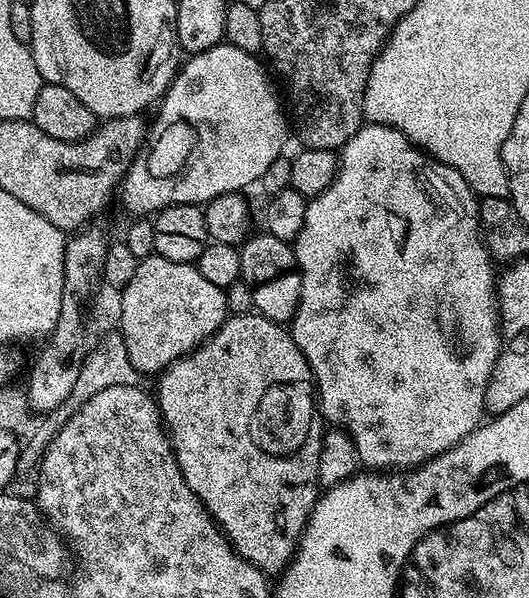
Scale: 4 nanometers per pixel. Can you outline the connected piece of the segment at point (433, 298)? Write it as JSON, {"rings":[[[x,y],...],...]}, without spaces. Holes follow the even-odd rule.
{"rings":[[[375,124],[361,125],[356,135],[339,151],[338,157],[340,159],[340,167],[336,173],[334,184],[330,184],[330,188],[326,188],[326,192],[322,192],[316,198],[309,201],[308,207],[306,208],[306,220],[302,224],[302,232],[298,232],[298,236],[294,239],[294,253],[296,255],[296,265],[300,272],[300,279],[302,280],[302,288],[300,289],[300,306],[297,308],[295,316],[292,317],[290,329],[292,331],[293,340],[298,344],[302,356],[306,356],[306,360],[312,369],[312,377],[318,395],[318,405],[325,423],[342,429],[351,436],[354,440],[354,444],[358,448],[358,456],[360,457],[361,463],[363,463],[369,471],[403,472],[422,466],[425,462],[430,461],[431,458],[437,458],[440,454],[444,454],[450,448],[457,446],[463,438],[470,436],[470,432],[474,432],[477,426],[481,425],[483,418],[480,417],[485,417],[484,397],[486,396],[486,388],[488,387],[488,383],[492,380],[492,375],[496,373],[496,362],[500,358],[501,347],[501,343],[498,341],[500,319],[497,317],[498,299],[496,296],[494,270],[492,274],[494,259],[488,253],[487,246],[485,246],[485,239],[482,237],[482,226],[478,221],[477,215],[475,213],[463,214],[462,211],[455,210],[452,206],[447,206],[442,199],[435,198],[435,196],[432,195],[431,188],[424,183],[423,178],[424,161],[426,161],[424,151],[416,147],[405,134],[398,132],[393,126],[377,126]],[[386,230],[392,230],[392,238],[396,238],[396,242],[394,242],[394,240],[390,242],[390,238],[388,238],[388,242],[382,240],[382,236],[384,236],[384,238],[390,236],[390,234],[386,234]]]}

